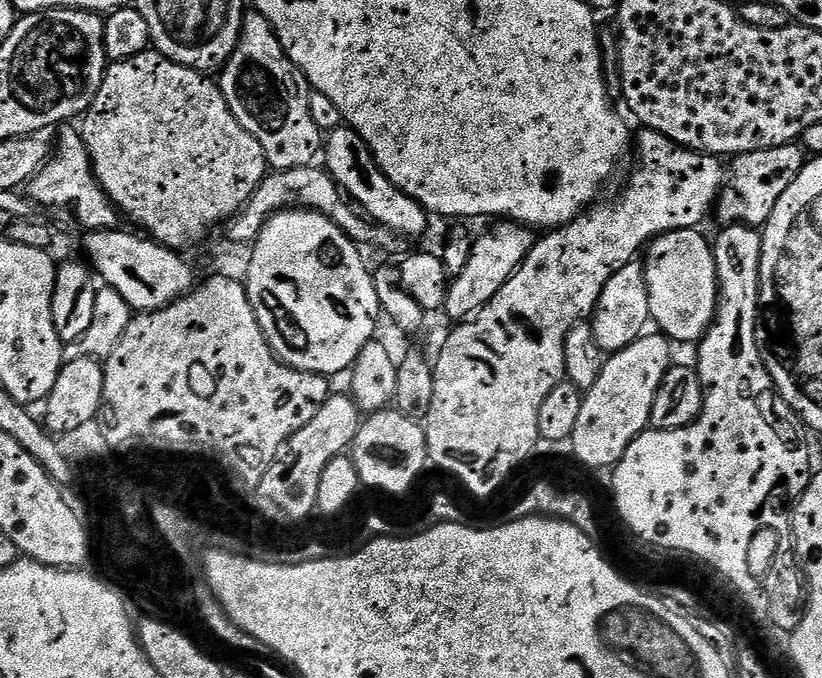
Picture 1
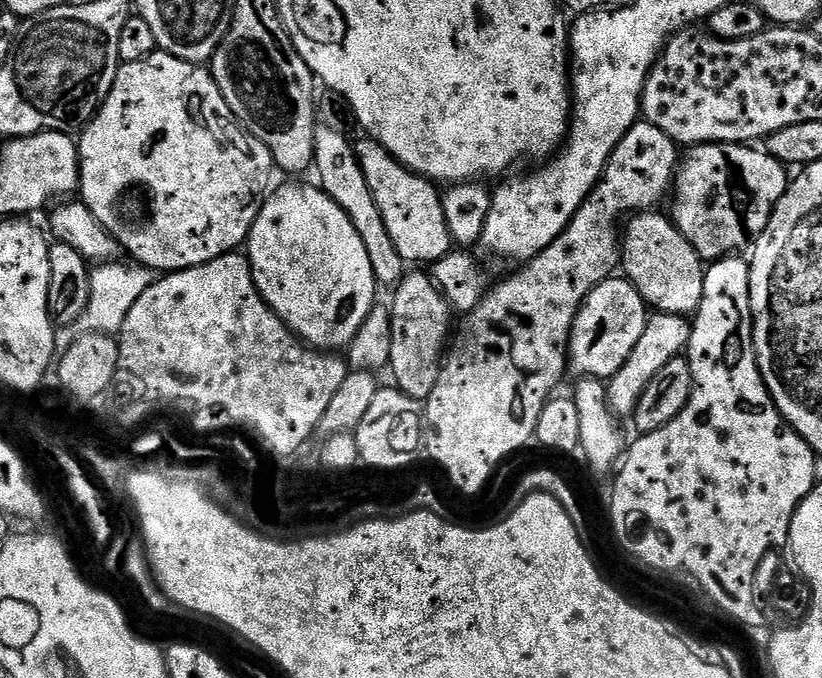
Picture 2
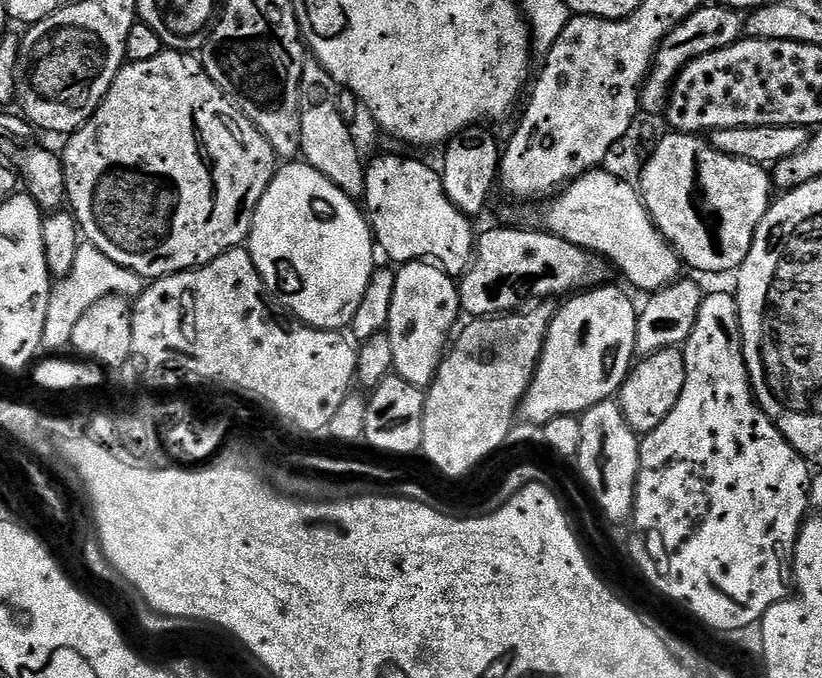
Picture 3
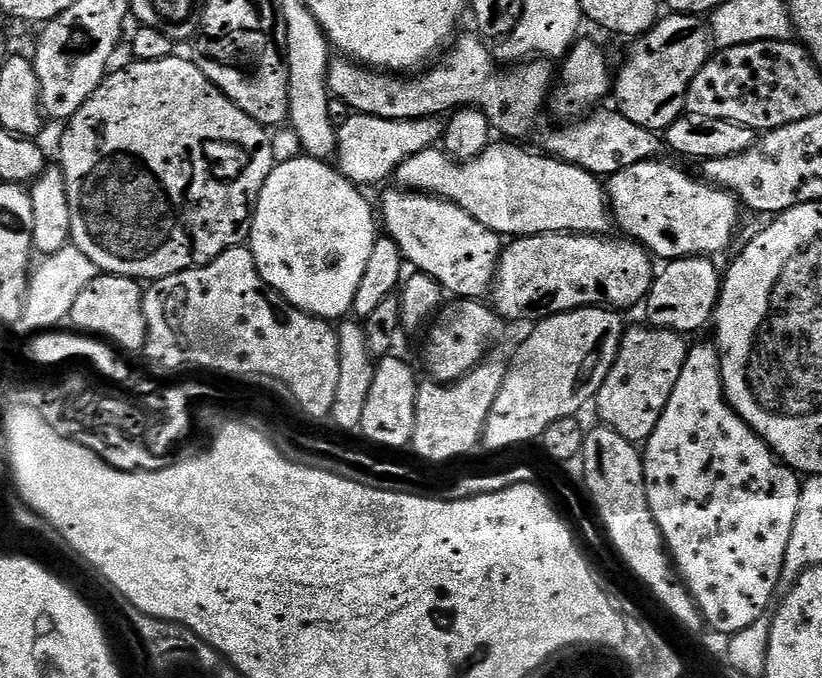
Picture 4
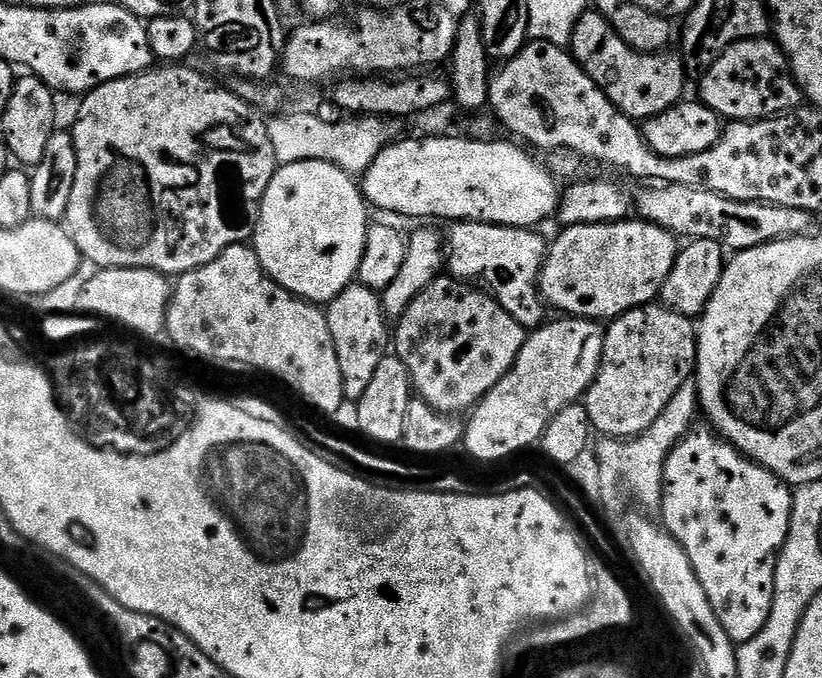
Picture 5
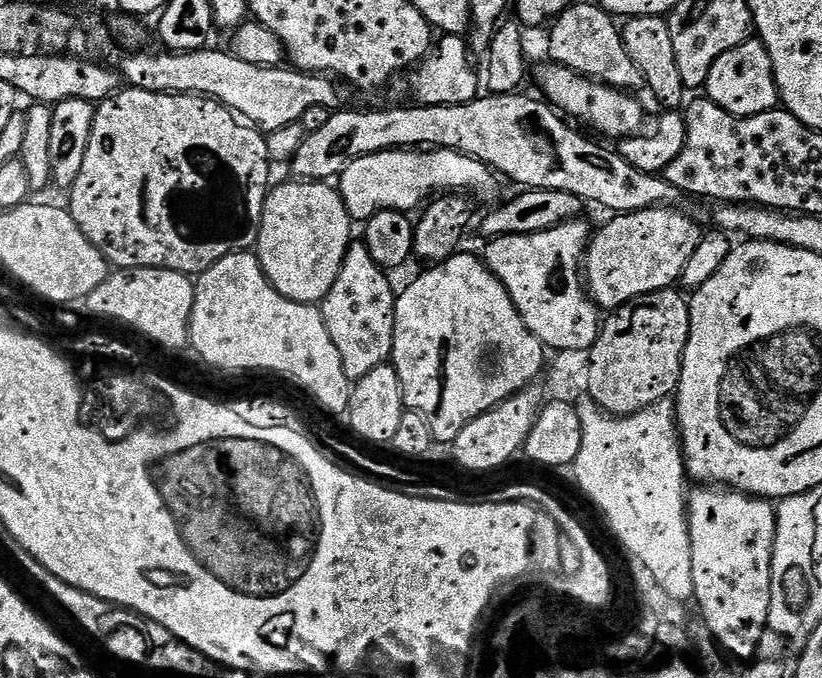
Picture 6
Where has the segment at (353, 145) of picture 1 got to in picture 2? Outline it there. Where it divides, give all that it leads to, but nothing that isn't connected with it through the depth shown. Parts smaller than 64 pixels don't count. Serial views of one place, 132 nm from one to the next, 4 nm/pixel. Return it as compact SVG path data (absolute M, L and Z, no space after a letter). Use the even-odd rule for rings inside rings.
M363 139L355 141L356 157L362 166L362 174L366 174L370 194L374 194L378 210L382 210L382 222L386 222L386 231L390 233L398 254L405 262L417 260L425 266L435 264L454 248L446 216L442 214L441 189L425 176L401 166L378 141Z

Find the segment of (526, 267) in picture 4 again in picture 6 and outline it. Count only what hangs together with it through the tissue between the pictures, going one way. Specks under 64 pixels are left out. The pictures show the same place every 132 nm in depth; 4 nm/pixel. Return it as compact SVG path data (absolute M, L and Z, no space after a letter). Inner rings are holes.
M672 206L644 208L640 212L626 212L611 217L609 224L595 229L589 239L588 251L584 253L582 276L590 299L601 310L615 310L629 304L634 298L657 292L663 288L673 287L683 277L686 262L690 262L690 254L698 250L702 228L699 228L684 212L675 212Z

